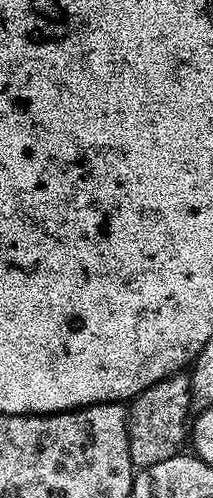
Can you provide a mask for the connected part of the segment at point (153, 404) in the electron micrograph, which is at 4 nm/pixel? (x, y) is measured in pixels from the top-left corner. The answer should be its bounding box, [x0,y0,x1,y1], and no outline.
[127,370,192,469]

